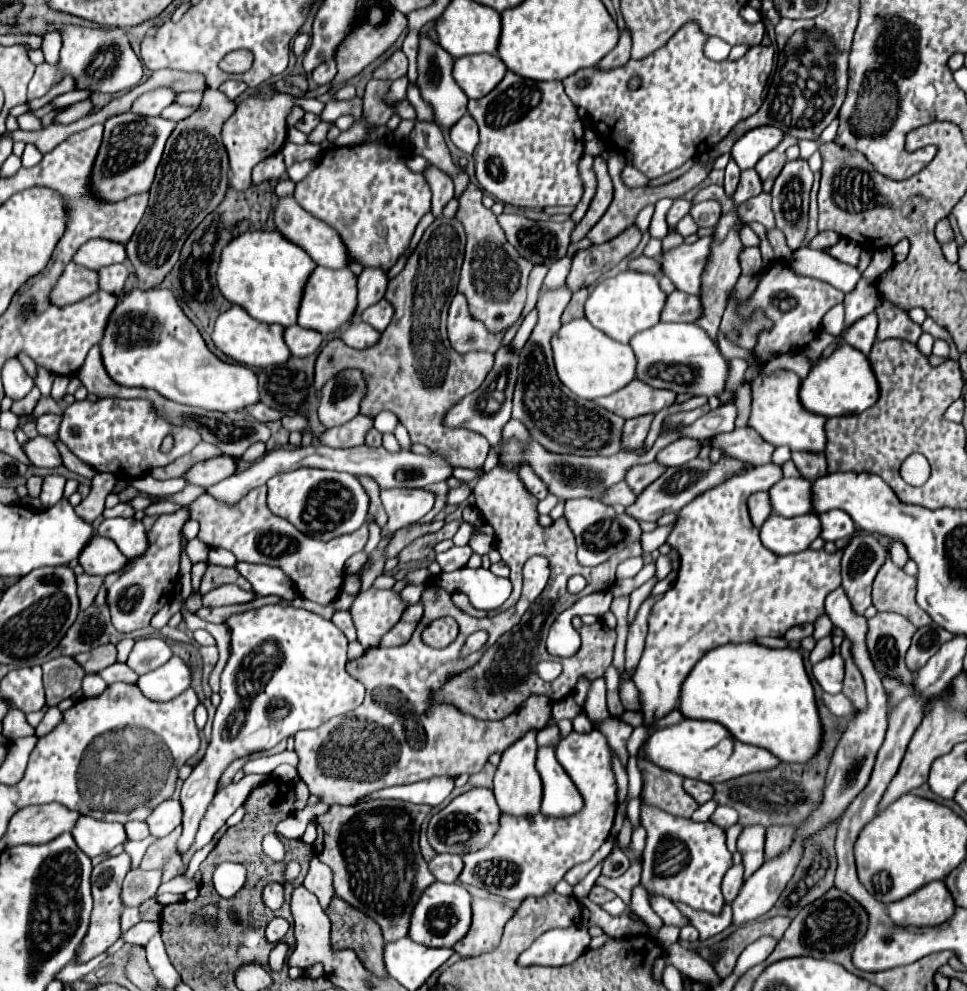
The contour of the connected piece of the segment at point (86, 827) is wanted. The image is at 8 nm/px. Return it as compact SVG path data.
M80 816L78 824L72 830L72 836L78 848L90 858L94 858L122 844L126 840L126 830L120 822L104 822L92 816Z

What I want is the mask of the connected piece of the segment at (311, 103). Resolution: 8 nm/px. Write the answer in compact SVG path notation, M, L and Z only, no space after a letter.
M296 98L296 104L300 108L304 108L306 112L314 112L314 114L320 114L324 110L324 102L320 102L320 100L302 100L302 98Z

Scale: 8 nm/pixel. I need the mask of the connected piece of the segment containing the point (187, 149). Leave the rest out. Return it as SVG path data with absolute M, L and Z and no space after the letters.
M206 88L200 108L180 120L172 130L162 162L150 188L150 202L130 242L126 244L128 260L134 266L140 290L160 286L164 276L178 262L180 250L192 230L218 208L228 190L228 154L222 146L222 124L234 114L236 104L220 90Z

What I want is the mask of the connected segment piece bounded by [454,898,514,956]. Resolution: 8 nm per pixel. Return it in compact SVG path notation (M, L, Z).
M472 900L472 926L464 940L460 940L454 950L462 956L480 956L498 946L502 938L504 924L514 914L506 904L494 900Z

